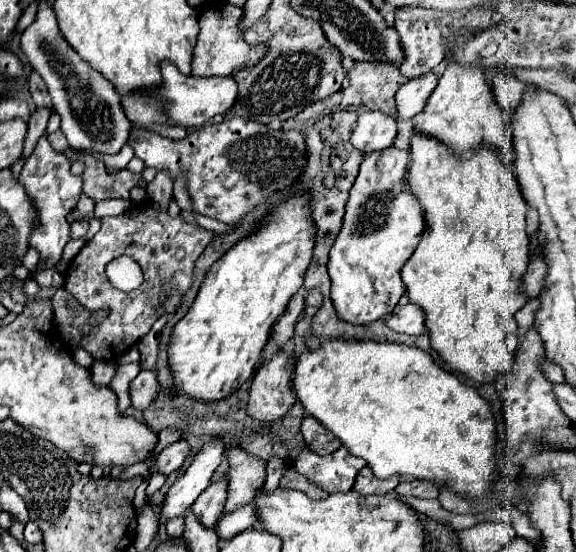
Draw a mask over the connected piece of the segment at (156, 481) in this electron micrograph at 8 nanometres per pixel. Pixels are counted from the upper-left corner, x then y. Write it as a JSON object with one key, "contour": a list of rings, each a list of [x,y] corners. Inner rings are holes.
{"contour":[[[149,467],[149,484],[146,488],[146,497],[149,498],[157,490],[159,490],[166,481],[167,476],[161,473],[157,473],[153,467]]]}

